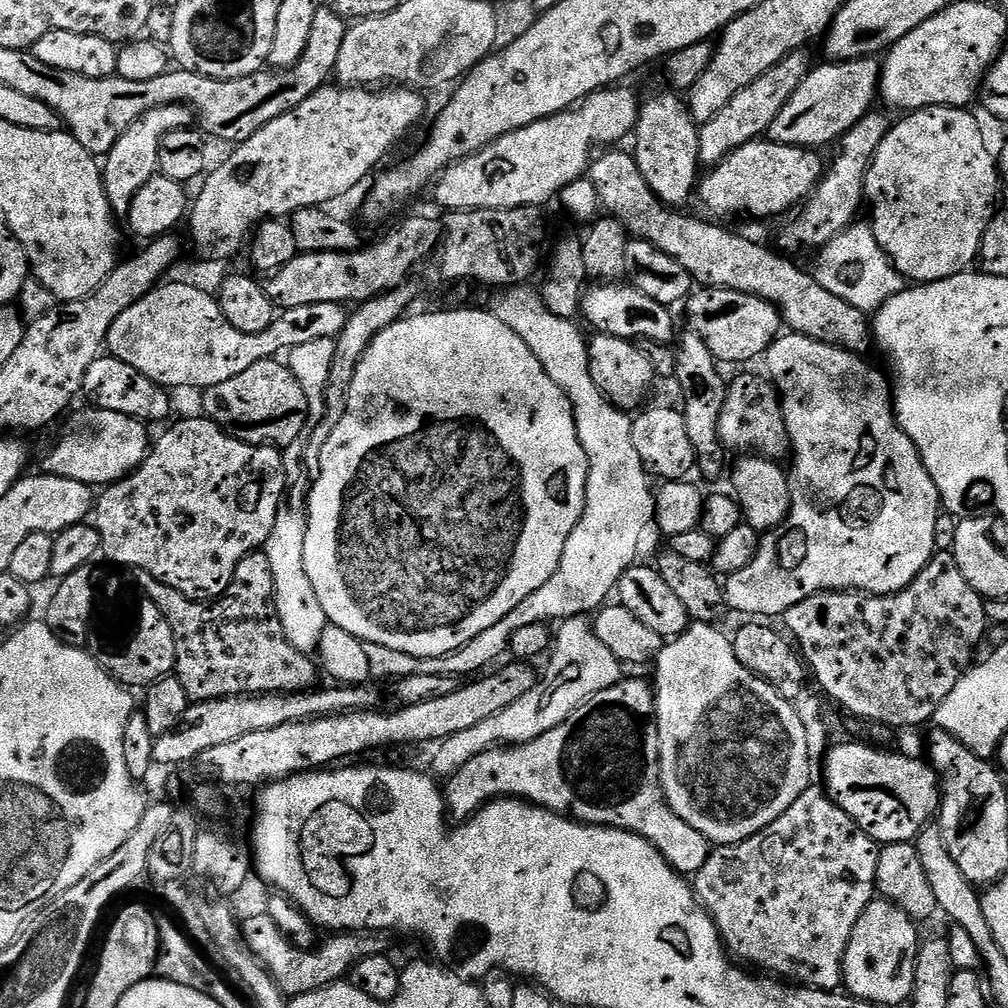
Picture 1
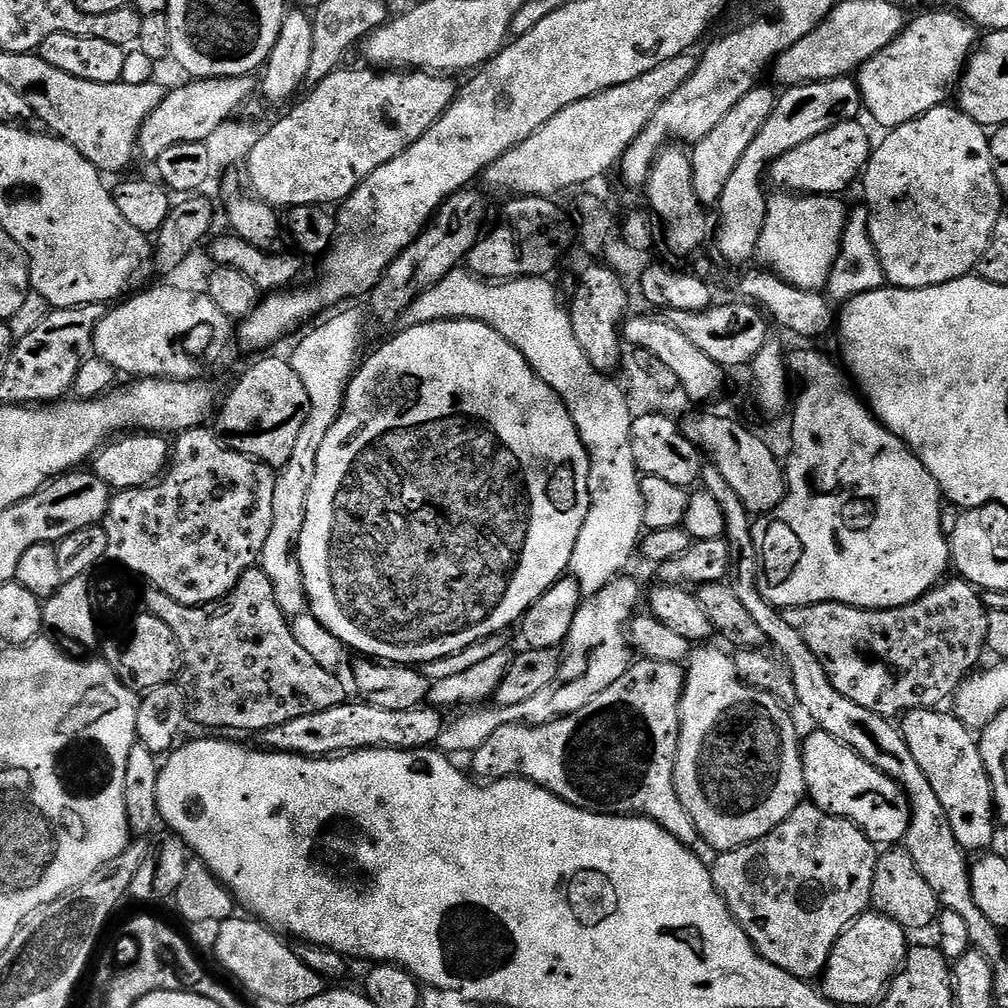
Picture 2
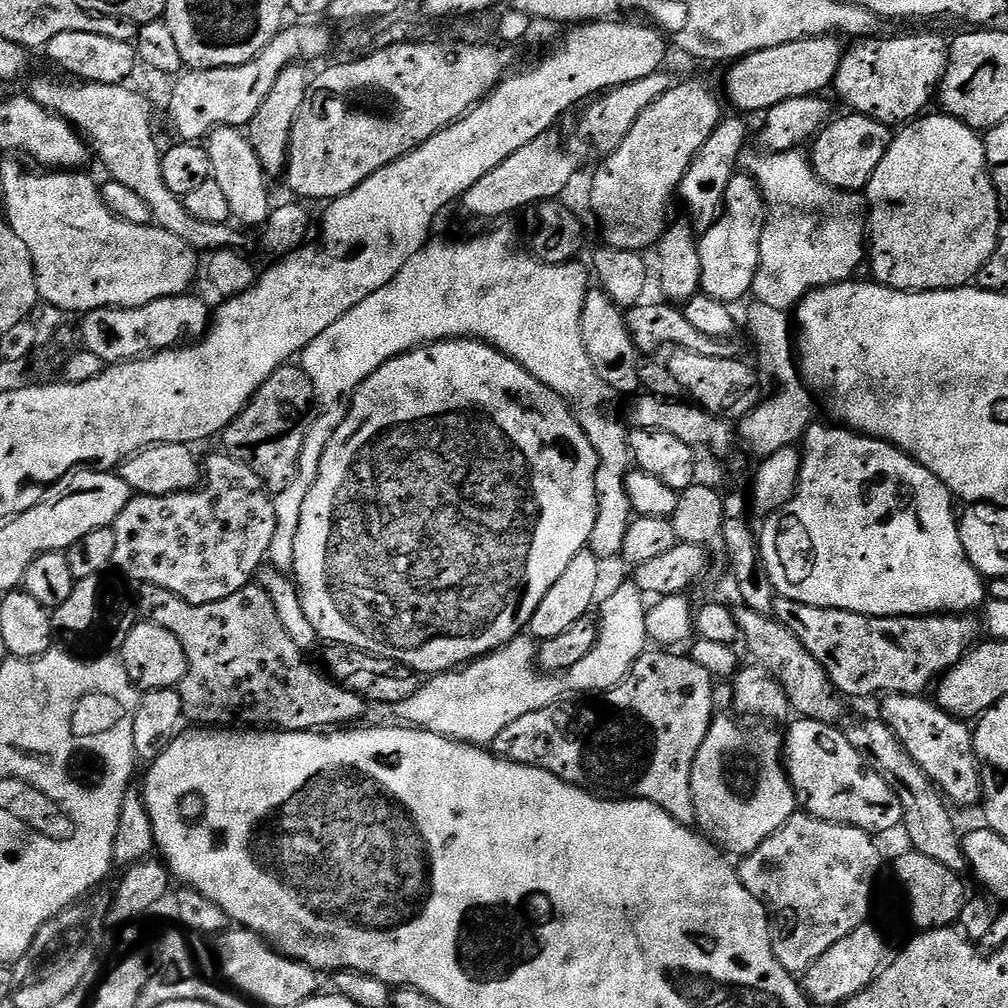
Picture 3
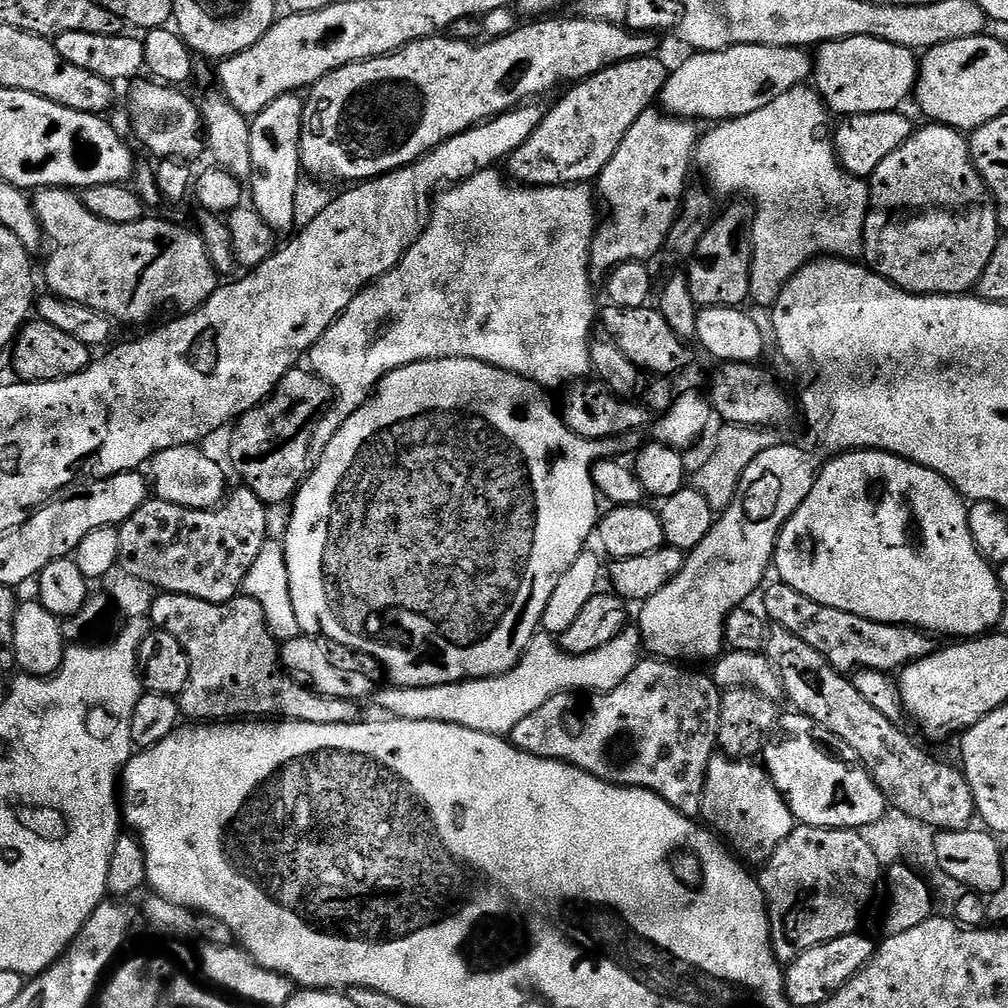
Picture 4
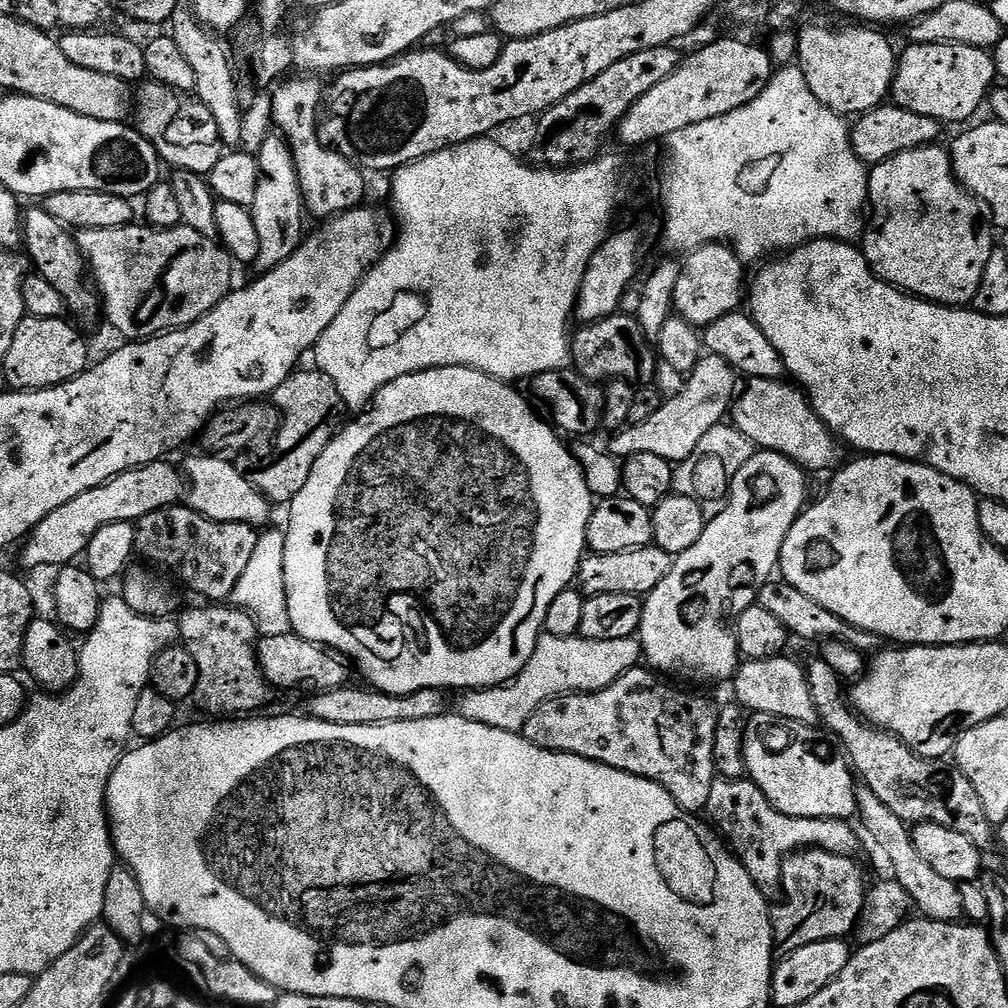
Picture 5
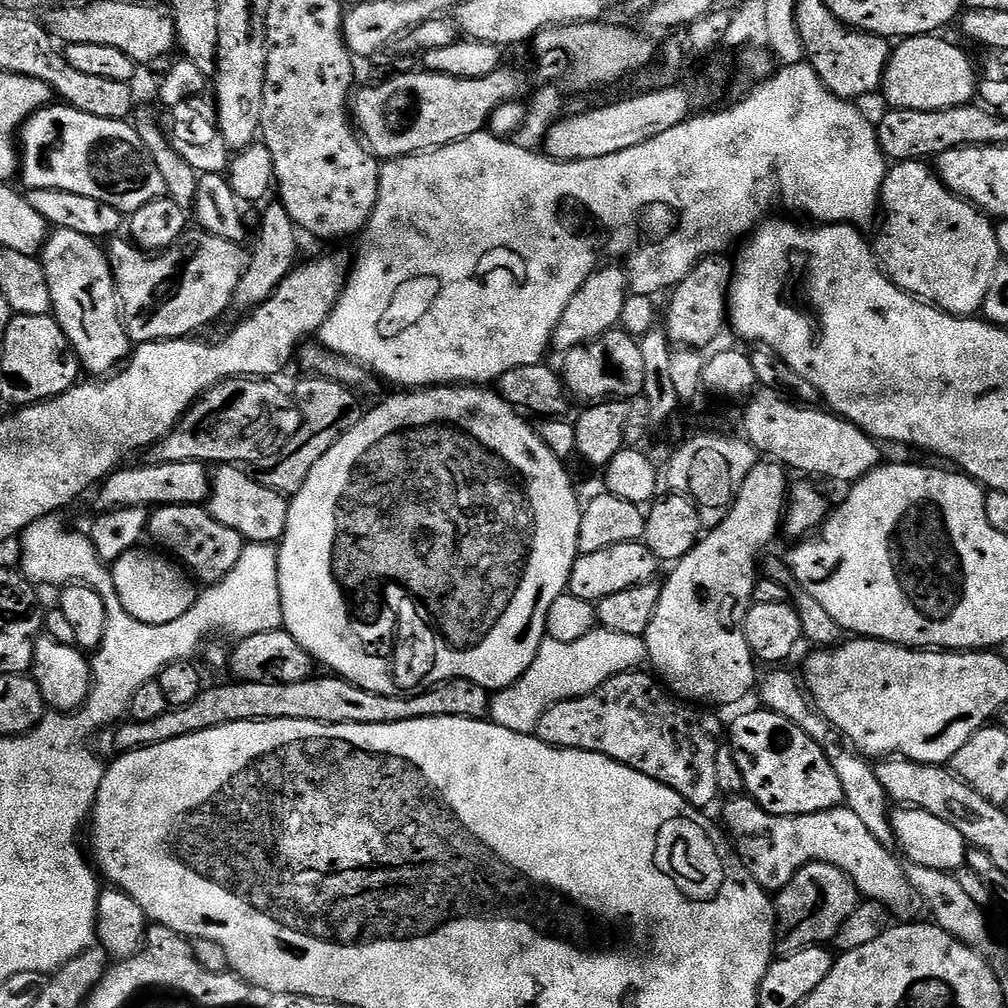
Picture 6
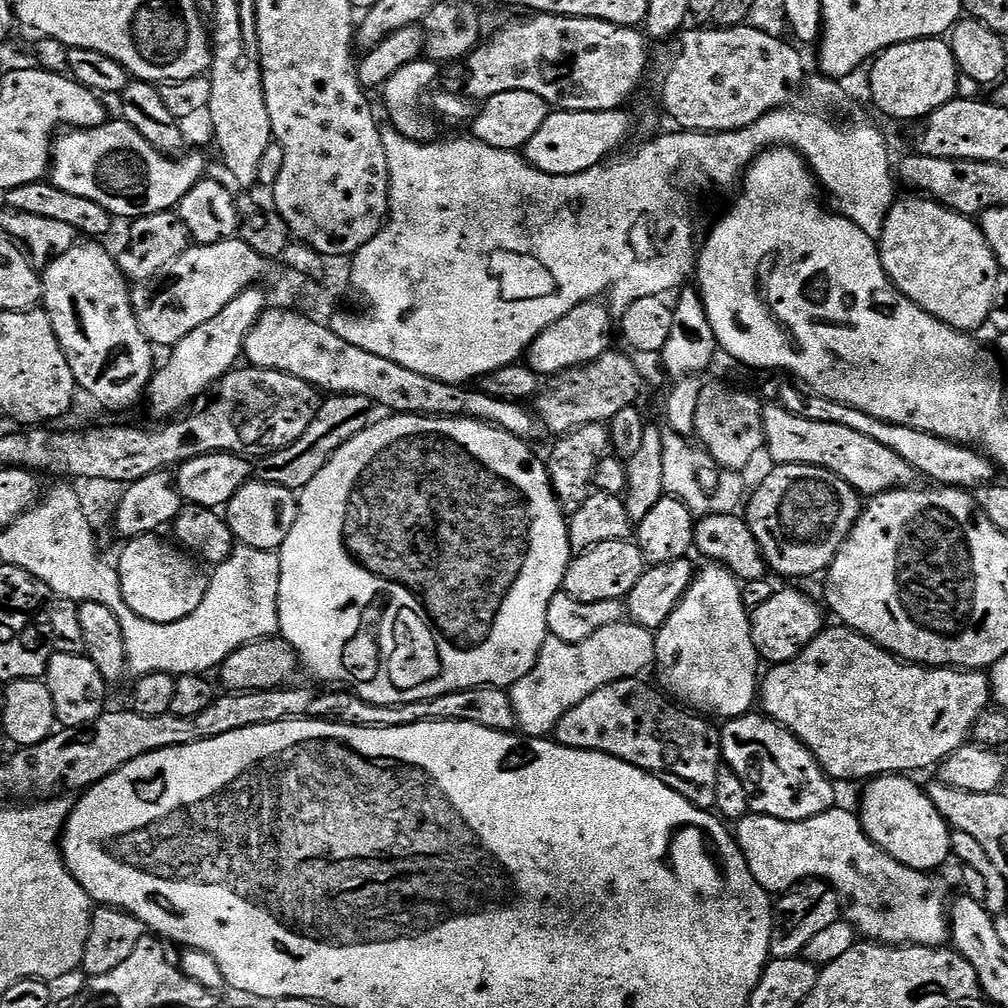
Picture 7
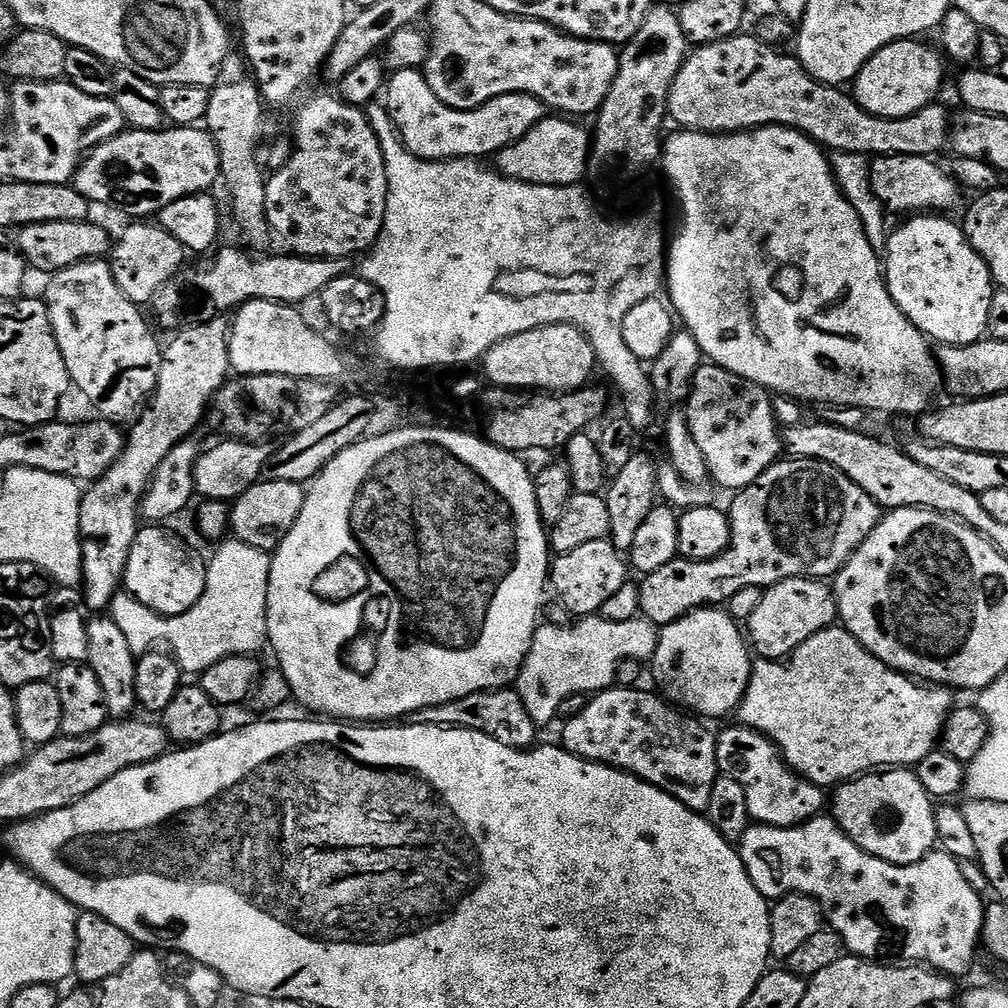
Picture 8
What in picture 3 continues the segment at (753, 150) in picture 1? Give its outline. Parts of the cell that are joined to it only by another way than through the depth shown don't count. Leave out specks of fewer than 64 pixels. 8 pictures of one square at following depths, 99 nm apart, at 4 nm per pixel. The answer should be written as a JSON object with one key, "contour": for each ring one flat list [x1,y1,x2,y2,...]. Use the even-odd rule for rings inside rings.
{"contour":[[847,115,837,120,835,117,816,133,810,144,812,169,818,178,822,178,822,182,826,182,826,186,843,192,863,193,874,170,878,170,878,162,882,162,886,150,892,144,894,132,889,125,869,116]]}

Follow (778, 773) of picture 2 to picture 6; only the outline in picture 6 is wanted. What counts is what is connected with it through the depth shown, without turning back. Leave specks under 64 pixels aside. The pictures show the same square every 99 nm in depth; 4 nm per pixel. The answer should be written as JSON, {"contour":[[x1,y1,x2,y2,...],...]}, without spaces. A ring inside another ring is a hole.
{"contour":[[744,794,729,799,727,803,724,808,724,820,722,819,723,827,730,833,730,839,746,870,750,870,753,878,770,894,779,893,781,888,785,888,802,866,822,862,838,866,838,870,842,870,856,883,856,888,865,901,879,904,885,909,900,908,907,902,908,896,910,897,905,865,903,863,900,865,892,857,893,849,878,842,878,838,874,838,874,834,870,834,870,830,866,830,865,824,858,819,858,814,854,814,854,810,850,810,847,806,831,808,809,816,775,816]]}

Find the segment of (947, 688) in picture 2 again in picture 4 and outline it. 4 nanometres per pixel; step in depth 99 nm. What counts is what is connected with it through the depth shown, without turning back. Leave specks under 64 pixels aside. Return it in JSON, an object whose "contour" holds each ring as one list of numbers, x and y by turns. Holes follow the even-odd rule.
{"contour":[[769,583,763,589,763,615,775,627,790,630,790,634,802,638,806,646,814,646,814,650,818,650,818,654,822,654,822,658,826,658,826,662,830,662,830,666,834,666,839,672,852,674,857,670,867,670,896,674,907,664,921,660,934,651,933,637,921,632,919,628,858,618,858,614,846,614,846,610,822,606,814,602,814,598,798,594,798,590,794,590,789,584,775,583]]}

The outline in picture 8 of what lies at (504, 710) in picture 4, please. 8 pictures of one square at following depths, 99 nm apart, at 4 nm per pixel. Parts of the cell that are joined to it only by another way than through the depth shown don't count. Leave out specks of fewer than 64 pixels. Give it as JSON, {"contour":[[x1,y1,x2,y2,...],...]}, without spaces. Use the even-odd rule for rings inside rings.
{"contour":[[597,614,566,624,541,623,536,629,530,650,524,659,524,665,520,667,520,675,514,681,514,691,522,698,526,706,526,714,530,714,532,721,538,726,544,726,559,714,560,707,571,696,580,696,583,692,595,694,604,691,605,688,613,687,615,680,612,679,615,678,616,671,619,670,623,660,651,661,656,649,657,635,657,625,643,618,630,622,614,622,605,620,603,615]]}

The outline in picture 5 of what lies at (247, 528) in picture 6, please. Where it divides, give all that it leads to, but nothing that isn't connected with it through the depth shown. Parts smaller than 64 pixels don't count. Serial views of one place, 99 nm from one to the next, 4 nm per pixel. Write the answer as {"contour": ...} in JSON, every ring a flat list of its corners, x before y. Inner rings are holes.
{"contour":[[204,454,208,456,192,456,182,464,182,472,186,477,186,504,200,512,207,520,214,522,234,522,261,526,272,516,273,505,255,486,244,477,239,467,235,468,220,454]]}

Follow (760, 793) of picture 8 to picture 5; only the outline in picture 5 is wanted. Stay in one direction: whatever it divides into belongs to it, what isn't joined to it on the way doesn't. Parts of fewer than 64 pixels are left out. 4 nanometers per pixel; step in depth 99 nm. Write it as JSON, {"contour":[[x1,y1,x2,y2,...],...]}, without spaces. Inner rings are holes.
{"contour":[[755,713,744,731,744,761,748,767,746,776,760,787,762,794,782,814,803,820,847,820,857,815,857,777,843,747,832,748,831,739,823,740,811,724,776,717,772,713]]}

